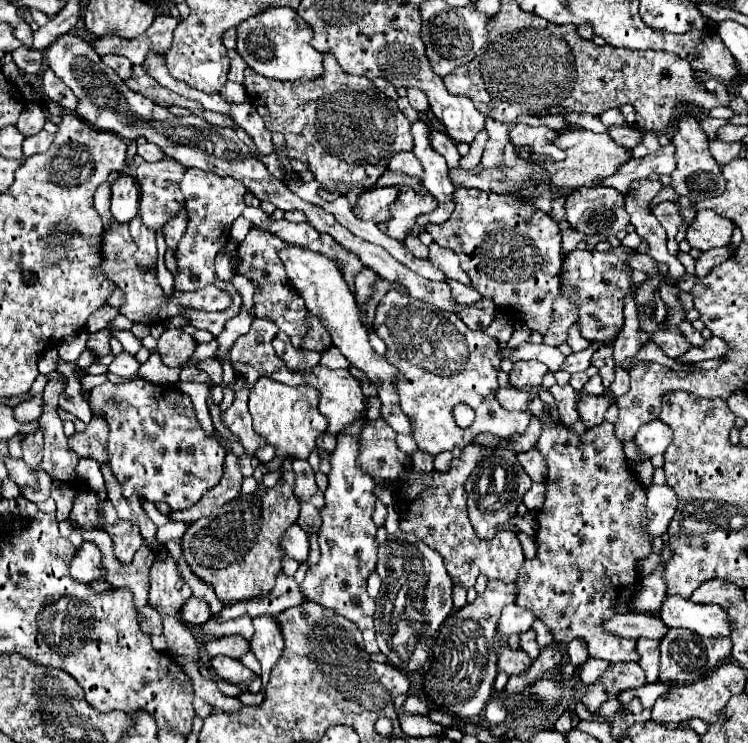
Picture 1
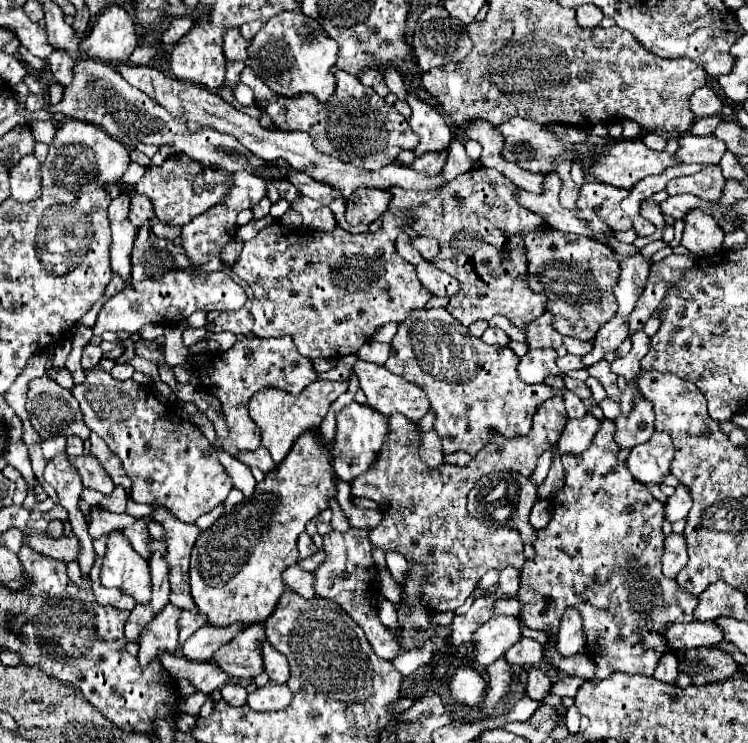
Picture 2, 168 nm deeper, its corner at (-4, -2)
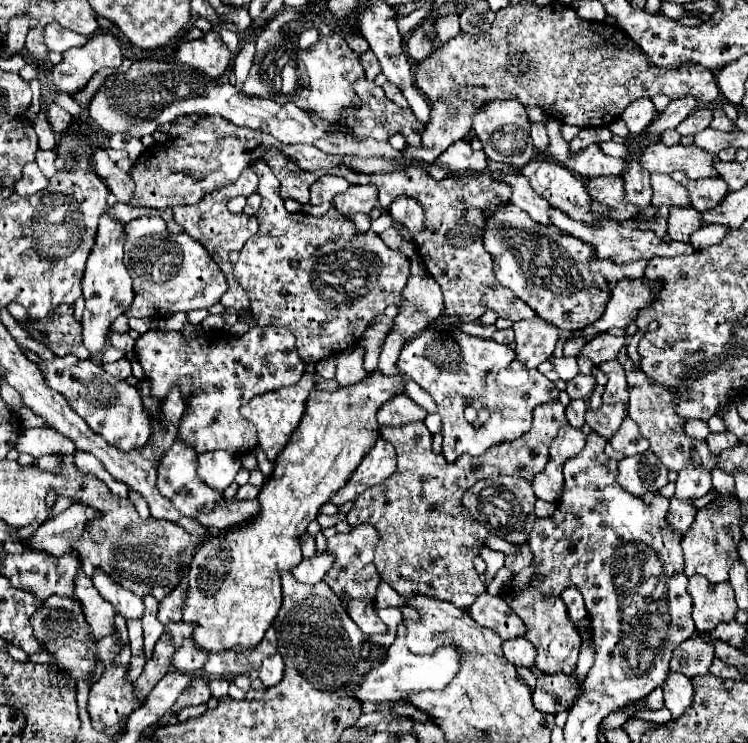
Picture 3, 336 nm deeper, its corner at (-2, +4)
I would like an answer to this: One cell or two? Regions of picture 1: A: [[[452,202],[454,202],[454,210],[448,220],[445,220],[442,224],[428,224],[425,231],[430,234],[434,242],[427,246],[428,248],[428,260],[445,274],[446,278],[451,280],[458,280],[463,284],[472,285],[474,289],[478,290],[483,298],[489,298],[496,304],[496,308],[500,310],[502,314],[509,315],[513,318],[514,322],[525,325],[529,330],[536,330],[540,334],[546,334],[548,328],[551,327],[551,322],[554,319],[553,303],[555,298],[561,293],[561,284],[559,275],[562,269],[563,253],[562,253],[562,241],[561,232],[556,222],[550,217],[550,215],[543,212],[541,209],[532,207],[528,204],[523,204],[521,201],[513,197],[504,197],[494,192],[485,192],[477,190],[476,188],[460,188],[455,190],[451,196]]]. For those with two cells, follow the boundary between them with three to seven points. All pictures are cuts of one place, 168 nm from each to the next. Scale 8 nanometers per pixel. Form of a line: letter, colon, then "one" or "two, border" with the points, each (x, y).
A: two, border (433, 242), (443, 247), (448, 247), (455, 254), (461, 269), (471, 284)

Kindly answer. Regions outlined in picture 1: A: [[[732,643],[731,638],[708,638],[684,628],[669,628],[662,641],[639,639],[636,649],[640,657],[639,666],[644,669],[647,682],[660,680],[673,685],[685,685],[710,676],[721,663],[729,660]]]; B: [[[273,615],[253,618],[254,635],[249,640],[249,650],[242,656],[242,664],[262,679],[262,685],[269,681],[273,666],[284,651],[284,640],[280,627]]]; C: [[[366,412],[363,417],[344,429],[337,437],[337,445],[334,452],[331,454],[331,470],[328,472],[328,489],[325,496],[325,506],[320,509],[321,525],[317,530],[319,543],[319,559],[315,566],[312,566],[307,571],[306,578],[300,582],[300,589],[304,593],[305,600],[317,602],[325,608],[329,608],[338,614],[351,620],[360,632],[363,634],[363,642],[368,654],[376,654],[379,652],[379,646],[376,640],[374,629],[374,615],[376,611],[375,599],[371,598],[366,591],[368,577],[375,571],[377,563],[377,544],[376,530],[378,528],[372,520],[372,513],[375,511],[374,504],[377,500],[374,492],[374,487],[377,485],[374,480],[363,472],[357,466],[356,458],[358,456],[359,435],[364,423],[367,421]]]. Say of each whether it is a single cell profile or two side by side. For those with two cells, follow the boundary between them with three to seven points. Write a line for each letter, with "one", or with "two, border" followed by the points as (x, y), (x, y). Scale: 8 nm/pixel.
A: two, border (660, 641), (660, 655), (658, 659), (659, 679)
B: two, border (249, 647), (260, 665), (260, 676)
C: one

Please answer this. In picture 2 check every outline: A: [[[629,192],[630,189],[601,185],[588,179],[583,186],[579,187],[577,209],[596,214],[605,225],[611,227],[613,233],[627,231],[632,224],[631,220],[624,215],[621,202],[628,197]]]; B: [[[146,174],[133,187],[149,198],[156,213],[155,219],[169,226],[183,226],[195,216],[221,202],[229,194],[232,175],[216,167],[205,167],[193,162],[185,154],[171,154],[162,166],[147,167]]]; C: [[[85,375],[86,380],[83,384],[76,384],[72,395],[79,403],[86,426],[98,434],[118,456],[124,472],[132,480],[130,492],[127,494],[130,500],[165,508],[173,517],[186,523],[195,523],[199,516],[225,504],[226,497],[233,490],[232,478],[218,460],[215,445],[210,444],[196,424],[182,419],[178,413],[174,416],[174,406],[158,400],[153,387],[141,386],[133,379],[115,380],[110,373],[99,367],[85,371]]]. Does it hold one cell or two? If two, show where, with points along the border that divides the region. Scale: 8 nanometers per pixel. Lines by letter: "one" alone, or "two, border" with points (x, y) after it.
A: one
B: one
C: one

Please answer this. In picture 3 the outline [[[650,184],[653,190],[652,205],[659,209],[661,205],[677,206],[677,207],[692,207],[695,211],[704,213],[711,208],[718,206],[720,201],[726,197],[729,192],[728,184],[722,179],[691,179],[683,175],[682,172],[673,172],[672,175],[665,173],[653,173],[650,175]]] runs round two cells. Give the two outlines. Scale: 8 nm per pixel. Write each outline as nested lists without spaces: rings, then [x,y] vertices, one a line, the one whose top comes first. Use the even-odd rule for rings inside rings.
[[[677,171],[673,172],[671,178],[686,188],[690,207],[701,213],[718,206],[729,192],[728,184],[722,177],[717,177],[717,179],[691,179]]]
[[[653,173],[650,175],[650,184],[653,190],[652,205],[659,209],[661,205],[690,207],[686,188],[674,181],[671,175]]]

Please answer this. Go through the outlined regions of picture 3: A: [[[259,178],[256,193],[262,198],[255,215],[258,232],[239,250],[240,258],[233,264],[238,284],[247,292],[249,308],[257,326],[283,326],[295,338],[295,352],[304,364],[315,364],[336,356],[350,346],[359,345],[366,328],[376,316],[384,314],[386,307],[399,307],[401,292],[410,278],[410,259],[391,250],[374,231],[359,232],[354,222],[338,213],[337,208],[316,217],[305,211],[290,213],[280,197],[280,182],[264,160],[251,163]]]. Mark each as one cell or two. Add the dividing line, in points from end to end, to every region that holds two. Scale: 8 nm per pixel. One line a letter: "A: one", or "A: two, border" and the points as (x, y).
A: one

